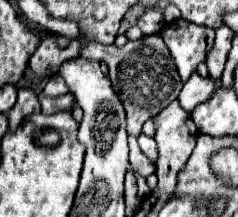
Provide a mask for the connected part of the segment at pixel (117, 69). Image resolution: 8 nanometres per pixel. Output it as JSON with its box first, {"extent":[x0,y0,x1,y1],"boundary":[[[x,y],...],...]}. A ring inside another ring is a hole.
{"extent":[78,33,182,137],"boundary":[[[160,33],[148,35],[142,41],[128,41],[124,47],[104,45],[98,41],[88,41],[86,37],[78,39],[82,43],[80,55],[86,59],[104,59],[108,65],[108,77],[112,81],[114,91],[124,103],[128,115],[128,135],[138,137],[142,133],[142,125],[156,117],[168,105],[168,91],[182,89],[180,75],[176,71],[174,59],[160,39]]]}

